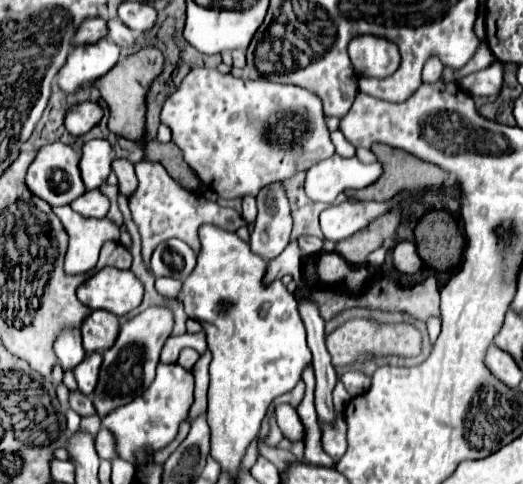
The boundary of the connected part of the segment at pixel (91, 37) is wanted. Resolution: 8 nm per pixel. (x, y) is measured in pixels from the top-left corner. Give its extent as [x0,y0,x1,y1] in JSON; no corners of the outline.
[76,18,108,44]

